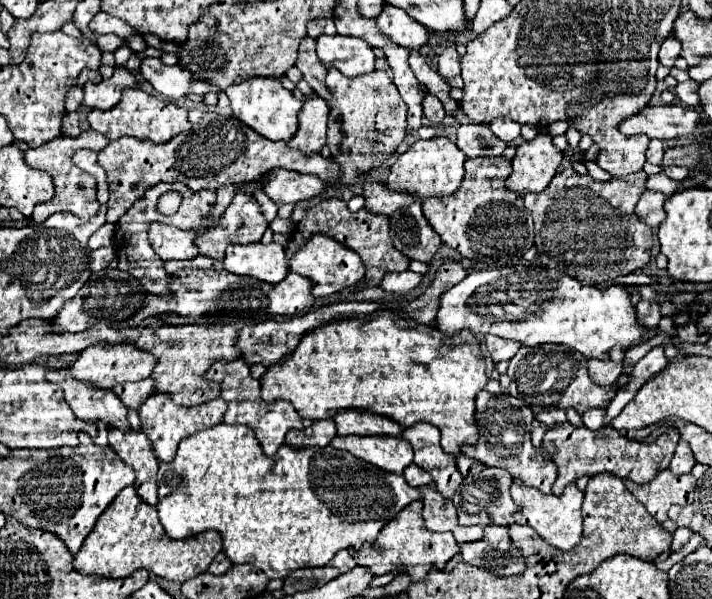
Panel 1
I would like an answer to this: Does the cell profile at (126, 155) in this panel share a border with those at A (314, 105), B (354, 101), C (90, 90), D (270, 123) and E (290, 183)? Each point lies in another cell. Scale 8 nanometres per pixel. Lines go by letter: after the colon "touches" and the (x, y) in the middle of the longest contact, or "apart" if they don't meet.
A: touches (301, 150)
B: touches (339, 167)
C: apart
D: touches (256, 131)
E: touches (298, 172)

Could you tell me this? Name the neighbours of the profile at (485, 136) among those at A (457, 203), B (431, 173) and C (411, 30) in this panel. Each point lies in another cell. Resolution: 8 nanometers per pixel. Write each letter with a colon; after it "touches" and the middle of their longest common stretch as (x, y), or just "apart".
A: touches (483, 156)
B: touches (461, 150)
C: apart

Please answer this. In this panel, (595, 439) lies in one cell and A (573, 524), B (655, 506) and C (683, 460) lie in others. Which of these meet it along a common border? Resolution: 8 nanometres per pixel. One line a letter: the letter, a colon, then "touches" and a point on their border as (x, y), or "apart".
A: touches (563, 490)
B: touches (647, 482)
C: touches (673, 454)

